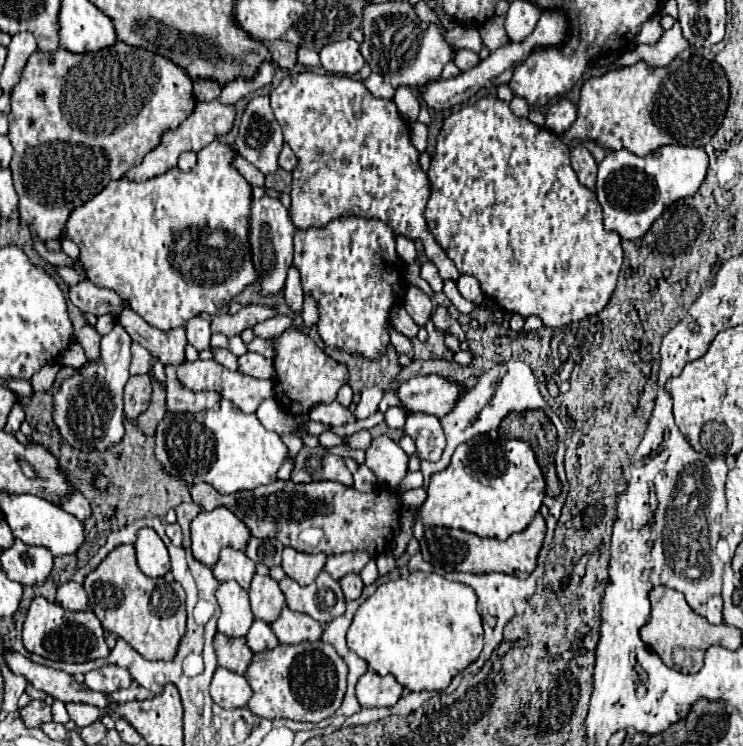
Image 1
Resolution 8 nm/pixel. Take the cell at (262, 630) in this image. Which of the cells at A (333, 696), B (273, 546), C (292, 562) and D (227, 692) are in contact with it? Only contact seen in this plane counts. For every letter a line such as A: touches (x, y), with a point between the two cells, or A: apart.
A: touches (265, 649)
B: apart
C: apart
D: apart

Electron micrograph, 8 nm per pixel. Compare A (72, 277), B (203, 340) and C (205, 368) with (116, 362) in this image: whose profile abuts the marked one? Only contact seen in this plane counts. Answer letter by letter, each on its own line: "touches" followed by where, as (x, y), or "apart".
A: apart
B: apart
C: apart

